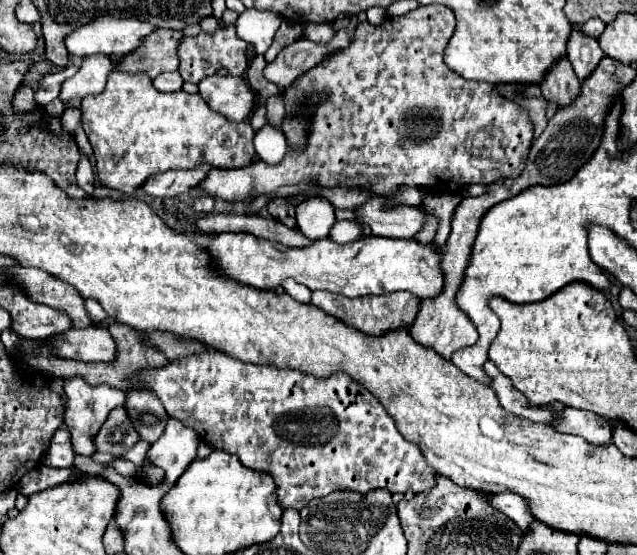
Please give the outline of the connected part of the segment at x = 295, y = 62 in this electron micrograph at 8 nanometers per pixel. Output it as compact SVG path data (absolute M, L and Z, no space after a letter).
M351 20L351 24L345 30L339 30L327 44L315 44L307 38L295 40L291 46L285 46L273 62L265 66L263 76L281 88L287 88L299 74L317 66L331 50L345 48L353 36L355 26L357 22Z

